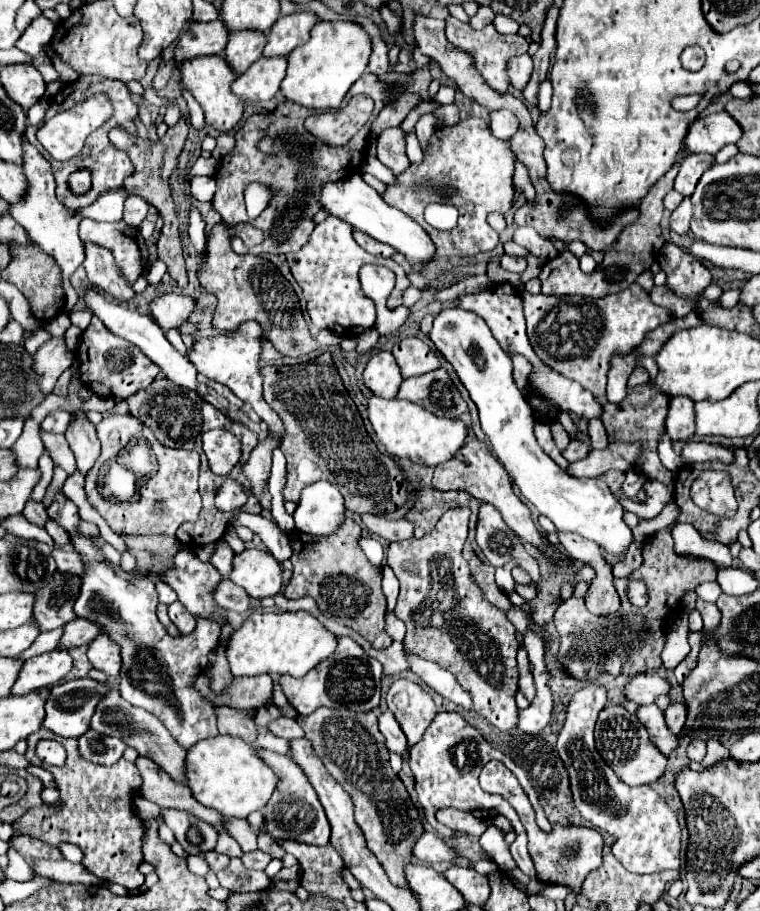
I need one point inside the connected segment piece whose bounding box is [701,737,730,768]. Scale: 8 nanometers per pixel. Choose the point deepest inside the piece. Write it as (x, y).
(716, 751)

